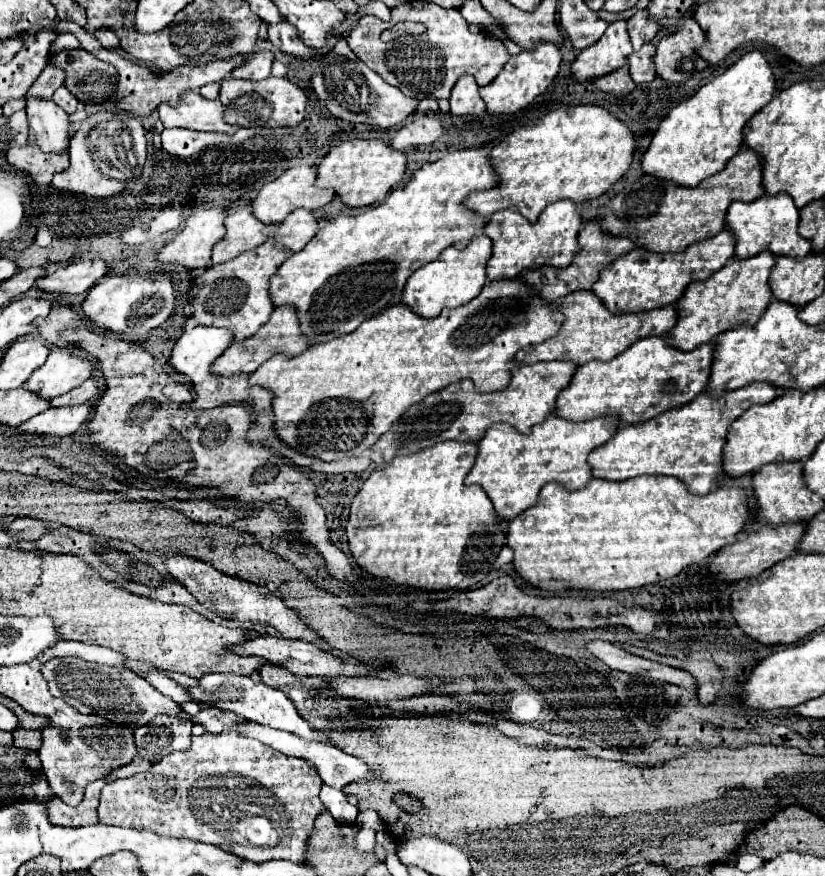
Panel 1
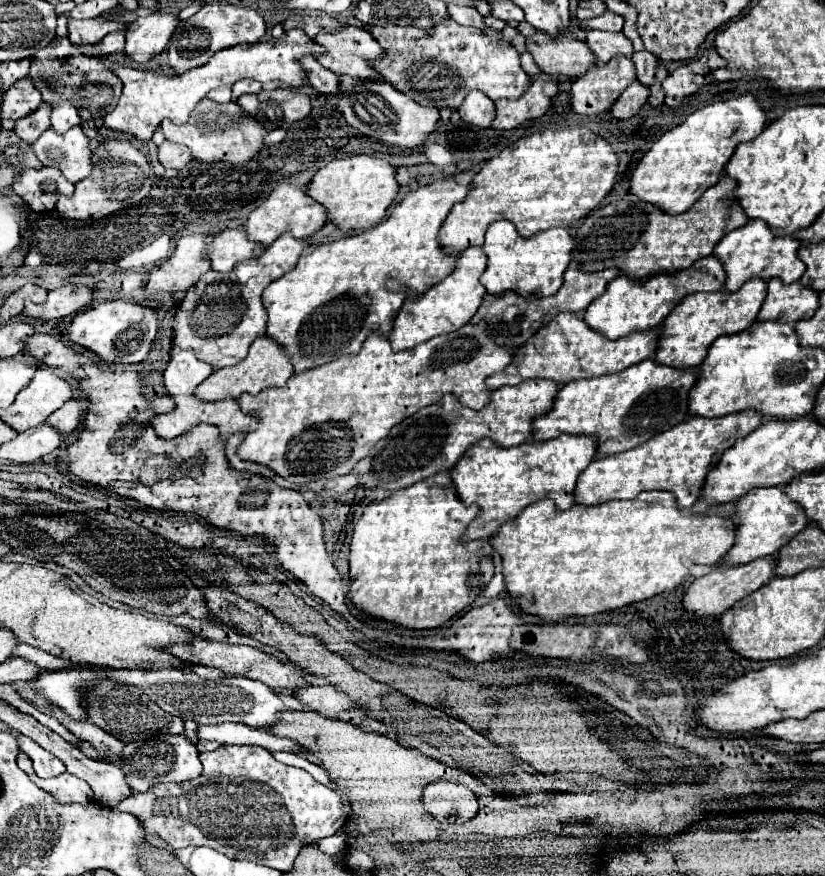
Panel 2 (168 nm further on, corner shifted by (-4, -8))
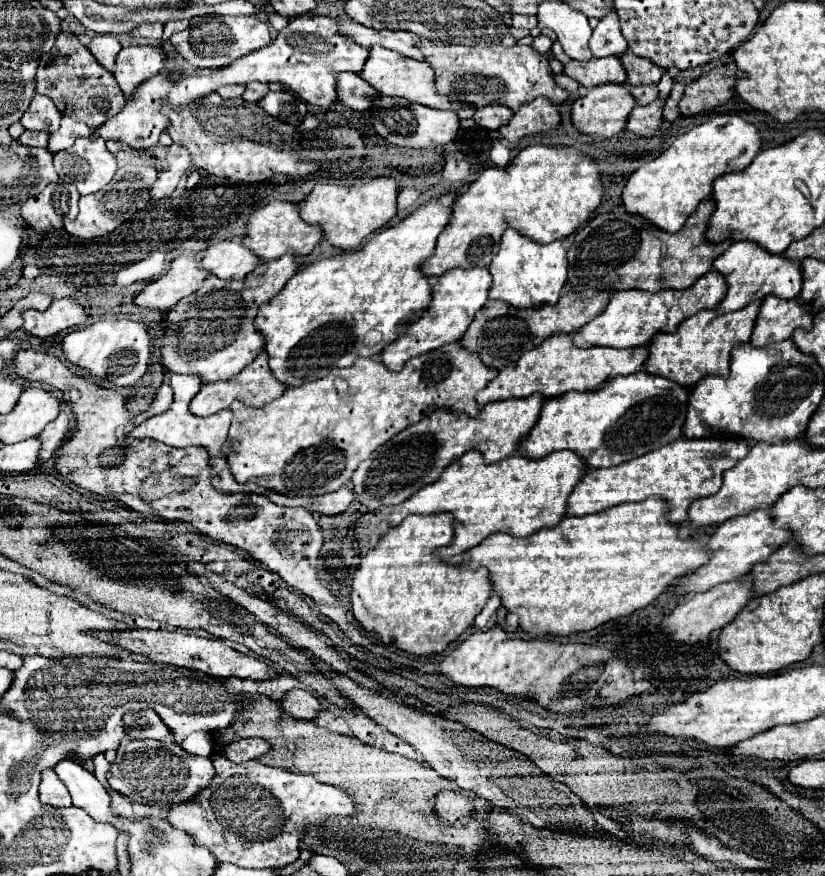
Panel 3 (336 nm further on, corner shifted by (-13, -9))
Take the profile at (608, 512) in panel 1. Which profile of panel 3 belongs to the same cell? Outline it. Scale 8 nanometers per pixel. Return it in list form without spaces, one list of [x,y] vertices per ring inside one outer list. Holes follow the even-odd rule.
[[[647,498],[643,502],[619,504],[589,516],[567,516],[557,526],[543,528],[527,538],[493,534],[465,552],[463,566],[479,568],[483,564],[489,570],[493,594],[501,598],[501,606],[507,612],[519,616],[519,626],[533,638],[543,638],[547,634],[569,636],[593,630],[605,622],[649,606],[673,580],[703,566],[709,560],[709,552],[697,538],[681,540],[677,532],[679,526],[667,522],[667,504],[661,498]]]

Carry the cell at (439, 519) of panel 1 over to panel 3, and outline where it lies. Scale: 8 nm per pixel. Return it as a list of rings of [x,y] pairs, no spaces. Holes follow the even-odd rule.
[[[409,514],[399,526],[389,528],[379,544],[361,558],[361,566],[355,572],[351,584],[351,612],[353,618],[367,632],[375,632],[385,646],[397,646],[403,652],[415,656],[433,656],[441,654],[451,642],[455,642],[483,610],[491,596],[491,582],[487,568],[469,570],[463,566],[443,564],[433,550],[445,546],[453,540],[453,516],[449,514],[431,514],[419,516]]]

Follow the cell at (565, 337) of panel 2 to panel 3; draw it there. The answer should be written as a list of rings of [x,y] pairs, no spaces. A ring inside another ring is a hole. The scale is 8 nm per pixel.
[[[569,334],[551,336],[541,346],[525,352],[515,364],[499,370],[499,374],[479,392],[479,406],[507,400],[507,398],[527,398],[533,394],[541,394],[543,398],[555,398],[569,390],[597,390],[603,382],[615,376],[629,376],[639,372],[649,356],[647,346],[637,346],[629,350],[617,348],[577,348]]]

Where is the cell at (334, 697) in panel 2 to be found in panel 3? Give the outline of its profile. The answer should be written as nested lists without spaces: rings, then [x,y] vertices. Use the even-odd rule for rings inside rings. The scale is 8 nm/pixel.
[[[289,690],[281,698],[279,706],[287,714],[291,714],[293,718],[297,718],[297,720],[311,720],[321,710],[319,700],[311,692],[307,692],[307,690]]]

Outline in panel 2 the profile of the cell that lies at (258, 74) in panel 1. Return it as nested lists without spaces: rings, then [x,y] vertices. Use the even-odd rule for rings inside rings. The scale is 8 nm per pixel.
[[[238,81],[232,85],[234,99],[238,99],[244,93],[258,93],[258,91],[262,91],[262,83],[258,83],[258,81]]]

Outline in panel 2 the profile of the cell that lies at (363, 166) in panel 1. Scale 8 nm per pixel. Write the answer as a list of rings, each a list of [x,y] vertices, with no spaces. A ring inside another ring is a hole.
[[[352,155],[346,159],[334,159],[322,167],[308,183],[306,193],[326,207],[328,219],[340,229],[368,229],[386,217],[386,209],[392,205],[400,191],[396,179],[396,167],[386,159],[374,155]]]

